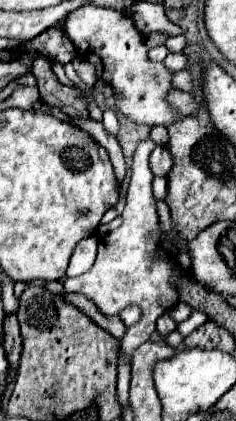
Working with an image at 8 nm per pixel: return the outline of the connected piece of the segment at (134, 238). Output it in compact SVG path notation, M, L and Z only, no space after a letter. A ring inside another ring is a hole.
M143 140L137 144L135 156L133 156L129 190L127 190L127 204L121 214L123 224L99 240L95 264L85 274L77 278L67 278L63 282L65 292L79 292L87 296L89 300L95 302L95 306L105 316L119 316L121 310L127 306L141 308L143 312L141 320L135 326L127 328L125 338L120 341L121 354L125 360L131 360L131 352L149 340L149 336L155 332L157 318L169 312L179 302L177 282L181 280L183 270L175 258L159 256L161 244L155 238L157 228L159 228L159 216L157 216L155 198L151 192L153 172L149 170L149 162L147 162L155 146L157 144L153 140Z

